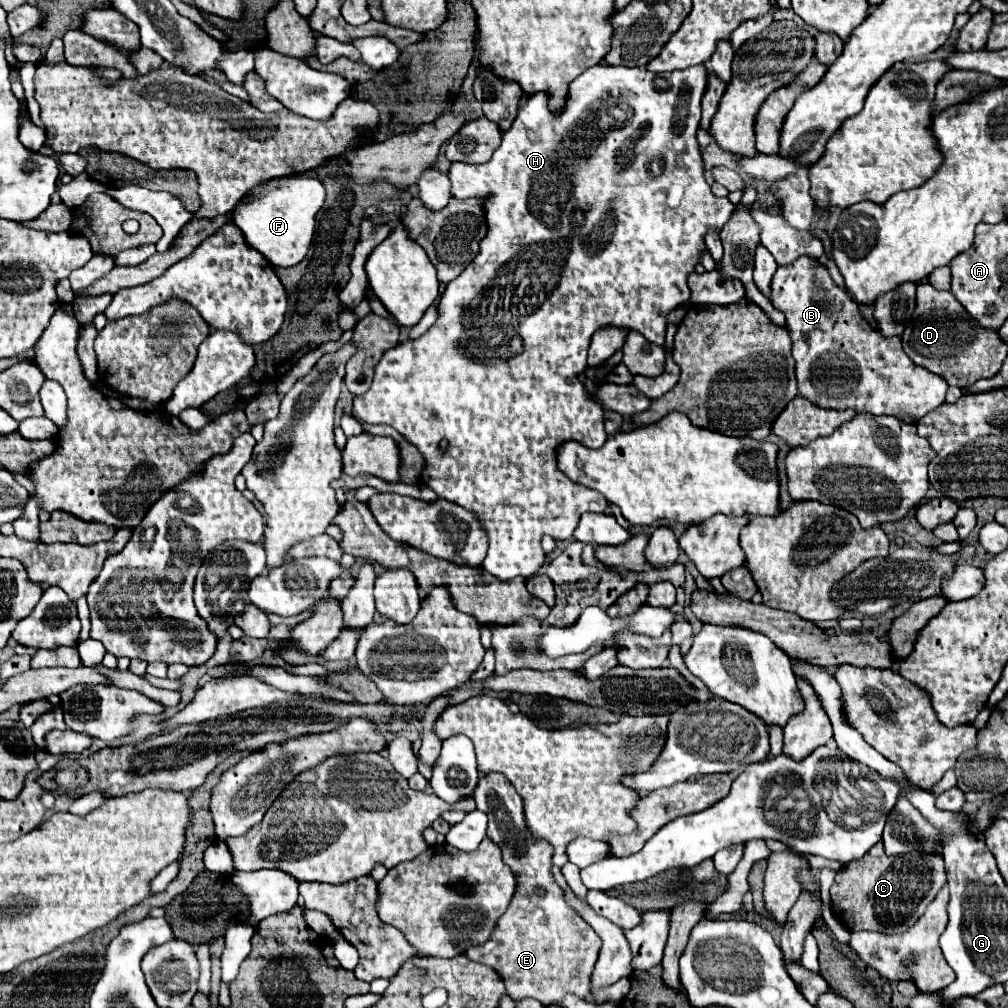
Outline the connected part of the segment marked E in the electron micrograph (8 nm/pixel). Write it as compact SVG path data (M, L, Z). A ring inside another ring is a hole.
M501 774L481 776L473 792L477 808L487 812L487 836L501 846L503 860L517 874L517 890L495 932L483 946L469 948L469 960L497 968L507 994L513 1000L535 998L543 1006L561 1002L565 992L589 998L589 978L597 962L601 938L593 928L565 902L563 888L553 880L551 856L553 846L535 840L525 828L523 802L515 788Z

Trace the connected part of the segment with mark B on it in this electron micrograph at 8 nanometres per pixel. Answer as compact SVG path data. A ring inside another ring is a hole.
M809 256L797 258L791 266L779 266L773 274L773 292L771 304L785 314L787 326L793 340L793 358L797 362L795 374L799 384L799 394L809 402L825 410L847 410L869 412L869 414L889 414L899 418L905 424L917 424L927 412L935 410L945 402L949 384L941 376L933 376L929 370L913 364L901 348L901 338L885 338L877 328L871 328L869 322L861 316L859 306L853 304L853 298L839 286L833 284L827 268L813 262Z

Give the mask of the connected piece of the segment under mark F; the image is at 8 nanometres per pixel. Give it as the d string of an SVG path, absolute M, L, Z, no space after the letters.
M285 176L275 178L277 186L269 186L269 182L257 184L249 202L237 202L233 208L233 224L241 228L249 246L259 250L271 264L275 266L293 266L299 264L313 240L315 232L315 214L323 206L325 188L321 180L313 180L307 176Z

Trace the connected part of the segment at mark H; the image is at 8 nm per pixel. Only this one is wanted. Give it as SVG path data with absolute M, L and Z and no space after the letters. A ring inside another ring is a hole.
M595 64L587 68L581 76L577 76L569 84L569 92L565 104L559 112L549 110L549 94L529 94L521 98L517 118L513 126L503 132L503 142L495 150L493 158L487 164L463 164L453 162L449 170L451 194L465 198L483 198L485 200L485 218L489 232L481 240L481 250L473 258L473 262L457 276L457 280L449 282L439 300L439 316L435 324L419 338L405 340L397 348L385 352L375 368L375 378L365 392L365 396L353 398L353 412L357 418L367 424L389 424L399 434L403 434L421 454L425 466L421 470L421 484L431 488L439 498L455 502L465 510L473 512L481 520L481 528L489 538L489 552L483 560L483 568L501 580L511 580L515 576L533 576L539 566L545 562L545 552L541 548L541 536L549 534L553 538L573 538L573 530L583 512L605 512L607 500L595 490L589 490L581 484L571 482L555 464L555 448L561 442L577 440L587 448L601 448L607 440L607 432L603 426L603 408L593 404L585 386L579 382L579 374L587 366L587 350L591 336L597 328L615 324L625 326L629 330L641 332L649 342L663 346L665 340L665 314L689 300L687 274L693 272L699 262L699 254L705 250L703 236L707 228L721 228L725 220L729 220L735 206L727 198L713 196L709 184L703 178L703 160L699 152L699 144L695 132L701 120L701 96L707 86L707 68L703 64L691 66L685 70L661 72L653 74L645 68L627 68L627 66L607 66ZM575 150L585 150L583 156L575 154ZM441 440L447 440L447 450L441 450Z

